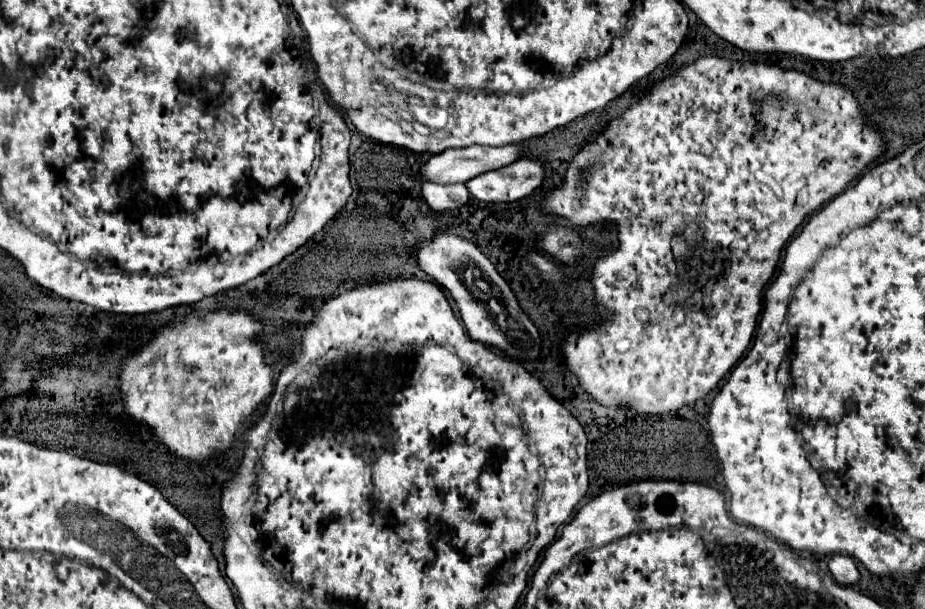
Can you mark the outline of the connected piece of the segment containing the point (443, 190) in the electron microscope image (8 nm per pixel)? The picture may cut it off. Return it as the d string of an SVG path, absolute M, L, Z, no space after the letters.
M421 180L421 192L425 202L439 212L461 208L469 200L465 184L435 184L431 180Z

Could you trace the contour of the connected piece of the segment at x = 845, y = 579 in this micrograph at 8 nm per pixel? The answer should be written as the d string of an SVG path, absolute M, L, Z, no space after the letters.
M833 556L829 562L829 570L831 570L833 578L843 586L851 586L851 584L859 582L859 578L861 578L855 562L849 556Z

